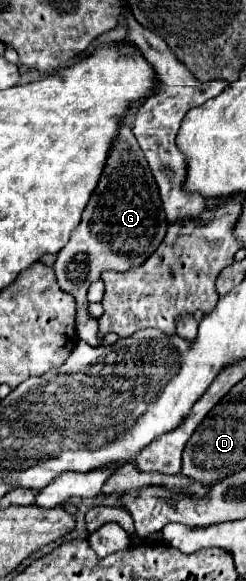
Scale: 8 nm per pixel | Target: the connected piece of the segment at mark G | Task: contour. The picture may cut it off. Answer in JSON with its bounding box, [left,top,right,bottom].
[53,119,167,323]

